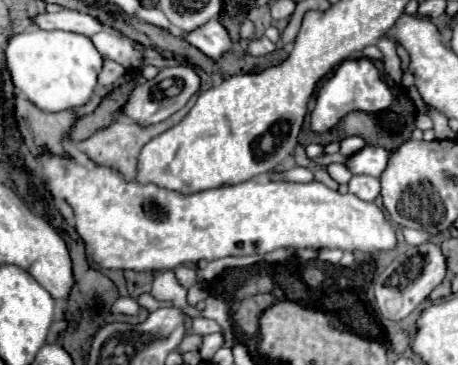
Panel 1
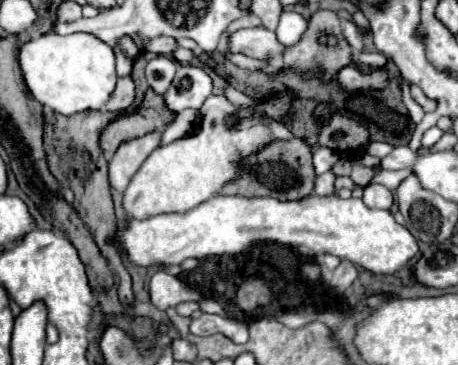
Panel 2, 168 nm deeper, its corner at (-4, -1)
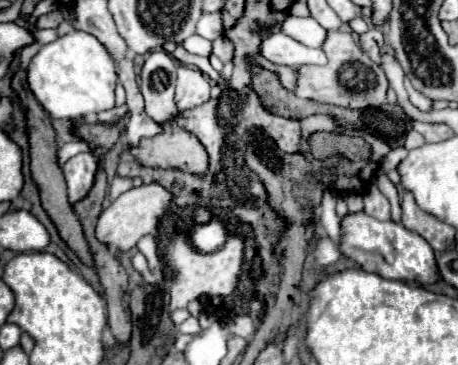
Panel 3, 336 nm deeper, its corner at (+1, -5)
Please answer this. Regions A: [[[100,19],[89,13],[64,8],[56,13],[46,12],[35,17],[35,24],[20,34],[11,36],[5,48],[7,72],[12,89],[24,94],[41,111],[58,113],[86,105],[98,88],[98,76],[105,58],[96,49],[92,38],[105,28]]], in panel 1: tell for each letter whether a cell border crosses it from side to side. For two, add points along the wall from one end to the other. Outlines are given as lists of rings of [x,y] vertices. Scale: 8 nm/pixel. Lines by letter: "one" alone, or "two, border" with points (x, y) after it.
A: two, border (33, 26), (42, 29), (79, 32), (90, 38)

